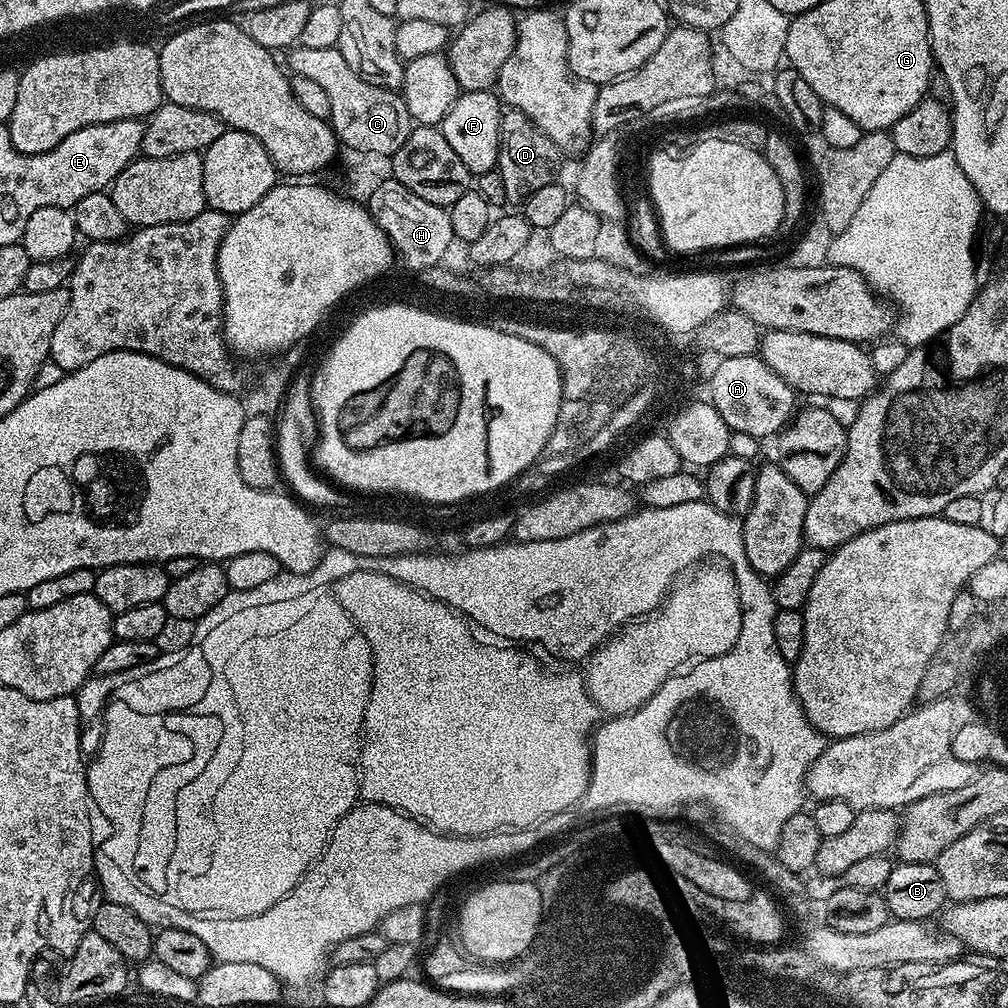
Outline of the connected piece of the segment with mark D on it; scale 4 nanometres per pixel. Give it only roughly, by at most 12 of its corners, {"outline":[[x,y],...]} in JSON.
{"outline":[[500,117],[498,188],[524,201],[557,179],[562,153],[530,117]]}

